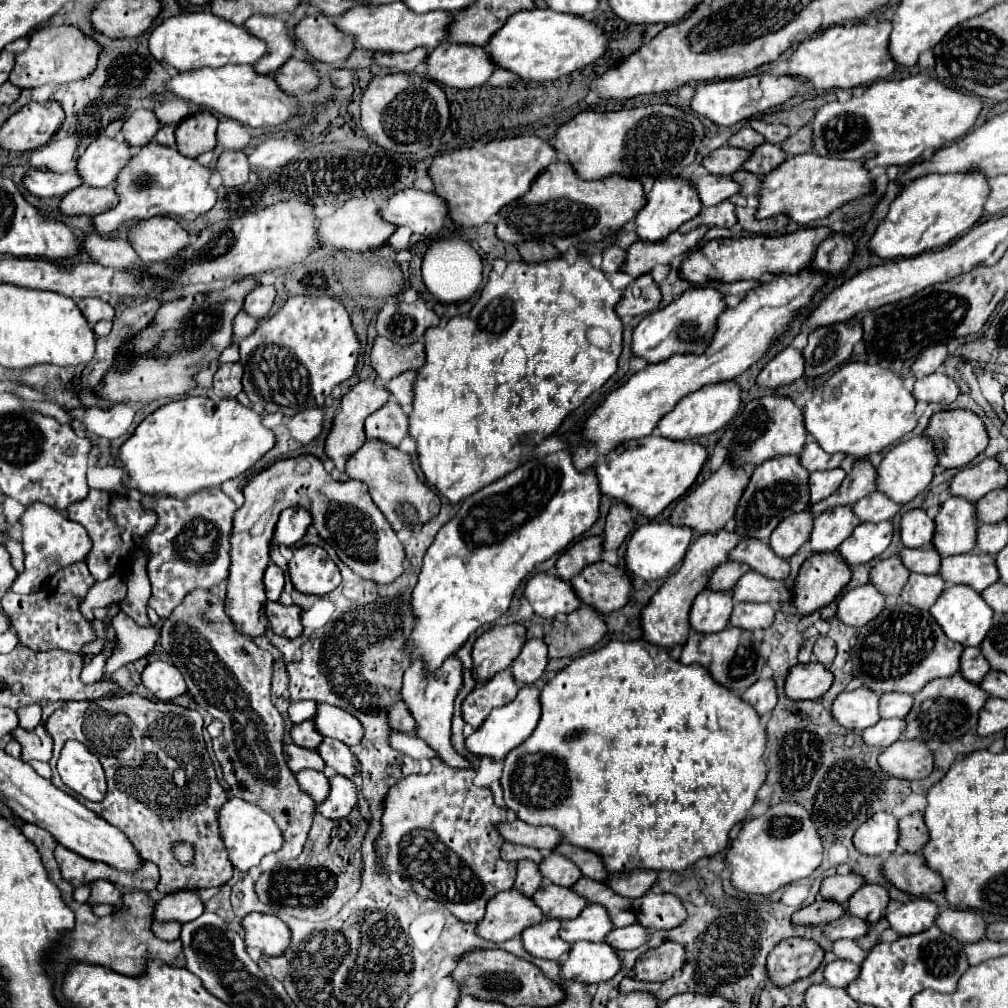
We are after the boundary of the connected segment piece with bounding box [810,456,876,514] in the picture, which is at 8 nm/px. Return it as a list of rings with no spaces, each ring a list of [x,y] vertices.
[[[868,456],[868,458],[854,462],[852,472],[844,478],[838,492],[834,492],[830,498],[826,498],[818,504],[812,504],[810,510],[814,514],[820,514],[826,508],[834,508],[834,506],[842,506],[842,504],[856,504],[860,498],[864,498],[872,492],[876,492],[876,468]]]

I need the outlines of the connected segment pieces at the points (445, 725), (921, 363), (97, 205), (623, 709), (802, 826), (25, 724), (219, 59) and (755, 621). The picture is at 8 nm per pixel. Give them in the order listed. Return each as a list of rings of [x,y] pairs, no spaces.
[[[456,654],[446,658],[442,668],[438,668],[436,672],[424,672],[422,660],[412,660],[408,670],[404,672],[402,700],[406,702],[406,706],[410,708],[410,714],[414,716],[414,720],[418,724],[416,726],[416,736],[420,736],[430,746],[434,746],[434,750],[438,750],[440,758],[446,764],[450,764],[452,768],[468,770],[468,768],[472,768],[470,760],[464,758],[460,752],[456,752],[452,742],[450,742],[450,720],[452,720],[454,700],[460,692],[460,686],[462,686],[462,662],[458,660]]]
[[[941,342],[940,344],[933,344],[924,349],[913,363],[912,372],[916,378],[922,378],[926,374],[938,372],[944,368],[944,360],[948,356],[948,346]]]
[[[78,186],[74,192],[66,194],[60,202],[60,210],[68,216],[98,216],[102,212],[108,212],[118,204],[118,194],[110,186],[104,188],[92,188],[92,186]]]
[[[610,640],[600,650],[574,658],[542,688],[540,702],[542,718],[536,732],[504,758],[504,772],[500,778],[504,788],[504,802],[520,820],[534,826],[558,828],[564,834],[566,842],[602,854],[608,872],[628,872],[630,868],[682,872],[696,864],[700,858],[708,858],[726,850],[732,826],[742,824],[748,818],[750,808],[756,802],[756,794],[768,774],[768,766],[762,760],[766,750],[766,730],[754,706],[744,702],[736,692],[718,684],[704,666],[680,664],[680,660],[670,658],[668,650],[646,640]]]
[[[782,802],[758,818],[748,820],[726,854],[734,888],[746,894],[768,896],[778,888],[808,878],[822,862],[824,846],[808,810],[796,802]]]
[[[37,704],[19,708],[16,712],[19,718],[18,725],[25,730],[32,730],[41,722],[42,708]]]
[[[184,12],[174,18],[166,18],[150,36],[150,54],[164,66],[172,66],[178,72],[190,72],[200,68],[220,68],[226,64],[256,64],[266,54],[266,40],[256,38],[244,26],[230,24],[224,18],[214,16],[212,12]]]
[[[736,602],[734,612],[730,616],[730,624],[738,628],[768,628],[774,622],[774,606],[772,604],[760,604],[760,602]]]

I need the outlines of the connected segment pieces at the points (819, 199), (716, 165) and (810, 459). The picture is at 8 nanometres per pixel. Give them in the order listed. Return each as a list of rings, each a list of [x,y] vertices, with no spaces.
[[[814,152],[798,154],[786,158],[772,172],[764,174],[758,192],[758,210],[756,218],[770,218],[784,214],[798,224],[808,224],[812,220],[826,218],[832,210],[838,210],[842,204],[872,192],[872,182],[862,162],[854,160],[834,160],[824,158]]]
[[[722,146],[714,152],[710,152],[708,156],[704,156],[702,166],[710,172],[710,174],[718,174],[718,176],[730,176],[734,174],[742,162],[748,158],[750,152],[740,150],[740,148],[732,148],[732,146]]]
[[[810,438],[800,454],[800,462],[808,472],[816,472],[816,470],[828,470],[828,468],[838,468],[840,462],[846,456],[842,452],[830,456],[828,452],[822,452],[822,448],[818,446],[818,442],[814,438]]]

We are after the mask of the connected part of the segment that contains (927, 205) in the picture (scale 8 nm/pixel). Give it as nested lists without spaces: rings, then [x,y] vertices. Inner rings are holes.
[[[924,176],[922,180],[914,180],[894,198],[886,218],[874,230],[868,248],[880,260],[910,258],[944,248],[982,216],[986,192],[984,176]]]

